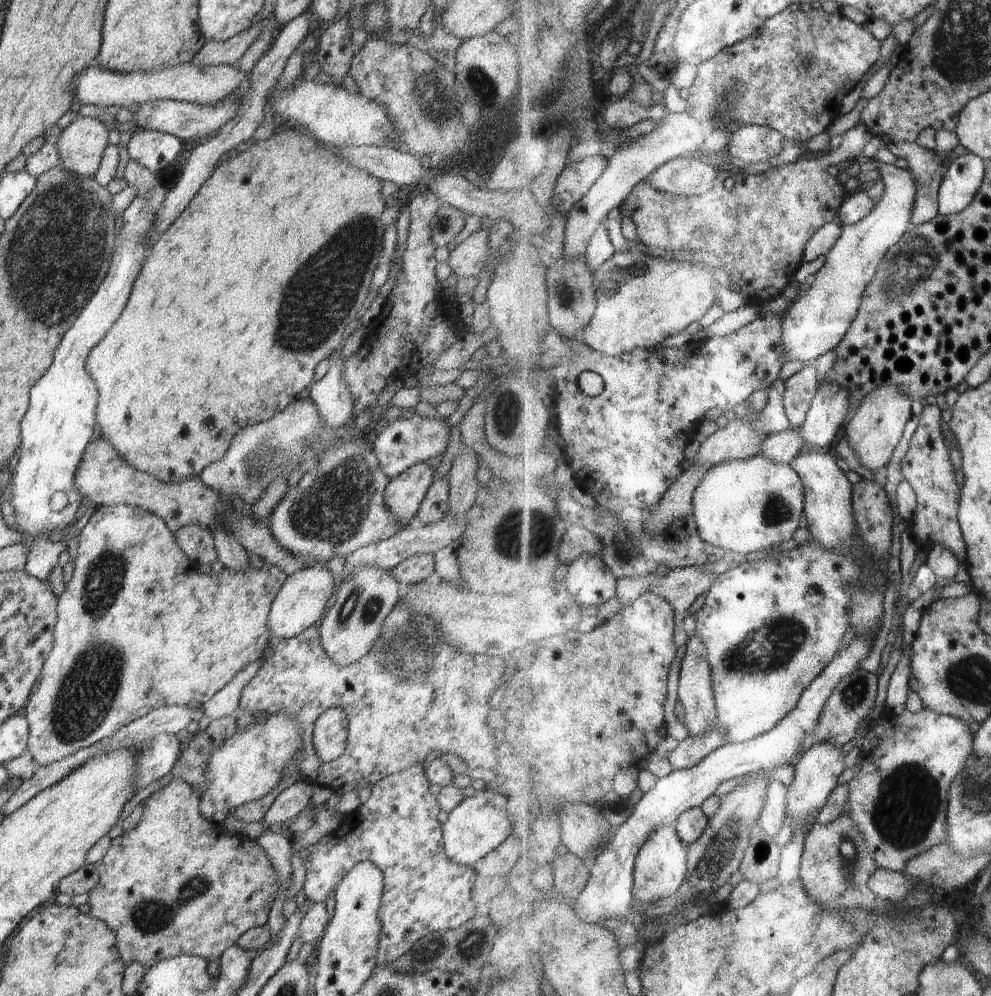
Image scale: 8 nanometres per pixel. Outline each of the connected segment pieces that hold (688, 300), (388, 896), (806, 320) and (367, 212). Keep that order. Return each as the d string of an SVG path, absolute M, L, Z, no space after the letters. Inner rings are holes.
M625 252L616 254L595 272L597 288L597 312L590 325L584 332L584 342L591 349L600 353L618 357L624 352L634 351L636 348L658 346L668 338L680 334L690 324L702 320L706 312L718 303L716 288L718 280L714 279L713 267L708 270L684 266L678 262L668 262L664 258L654 258L642 252Z
M421 764L382 777L380 782L370 786L370 799L362 803L355 812L346 815L337 830L298 852L306 867L306 882L301 891L305 892L309 906L317 903L325 906L330 893L335 892L344 876L359 863L369 861L383 873L383 896L377 913L381 924L378 964L392 963L424 936L459 928L481 911L473 900L473 885L477 873L472 867L459 866L445 856L442 825L437 820L441 809L435 795L430 792L430 787L431 783Z
M880 164L879 170L885 193L876 209L859 224L843 226L843 234L827 255L824 267L817 272L816 281L800 293L784 316L783 348L787 361L800 360L808 365L816 363L828 350L836 352L861 312L866 288L877 276L884 256L916 227L913 211L917 181L912 172L892 164Z
M285 125L276 129L276 132L271 136L269 140L258 141L250 144L250 148L247 151L240 153L236 158L227 158L226 161L222 160L206 183L201 187L201 190L192 198L190 204L182 215L174 222L174 225L165 231L162 235L158 236L155 242L150 244L149 253L144 260L142 267L140 268L138 277L134 282L131 289L130 297L128 298L126 307L122 310L121 316L118 321L110 328L107 336L88 354L85 363L85 370L91 382L96 386L98 392L97 408L95 411L96 423L100 426L102 431L102 437L114 448L114 451L120 456L124 463L134 468L134 471L145 473L152 476L157 480L164 483L178 483L187 480L191 477L199 477L200 472L206 466L212 464L212 462L220 461L226 455L228 448L232 445L233 439L236 434L247 427L265 422L273 418L277 413L283 412L286 406L289 406L296 396L302 392L305 388L310 387L314 383L314 372L318 364L329 358L334 352L343 348L344 338L346 333L351 330L357 323L358 310L364 304L366 297L369 295L370 285L372 284L373 273L379 263L379 257L382 254L383 248L383 233L385 232L380 218L384 209L386 208L386 202L382 199L381 195L381 181L371 176L364 170L359 170L338 159L333 151L326 151L325 146L322 146L318 140L314 139L309 133L303 131L298 126Z

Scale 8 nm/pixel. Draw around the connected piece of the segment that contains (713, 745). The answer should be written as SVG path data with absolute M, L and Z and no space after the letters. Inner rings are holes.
M713 730L704 737L689 737L682 741L678 747L668 756L675 770L690 769L701 764L710 754L720 749L727 743L724 734Z

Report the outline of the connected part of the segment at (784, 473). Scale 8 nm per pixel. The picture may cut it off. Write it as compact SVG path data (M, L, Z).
M757 455L717 465L695 495L695 518L701 538L727 552L754 554L793 540L802 524L807 491L801 474L790 464Z

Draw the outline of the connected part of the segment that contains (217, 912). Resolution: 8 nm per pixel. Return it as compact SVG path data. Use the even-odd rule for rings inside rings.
M174 777L168 786L156 791L150 798L147 798L144 815L138 826L134 830L124 831L121 836L112 839L106 856L94 865L99 875L99 882L89 893L89 915L97 920L102 920L110 928L115 937L115 948L124 967L138 962L143 966L144 970L148 970L162 960L181 955L193 955L209 960L208 974L215 978L220 974L220 956L228 948L234 947L238 938L245 934L248 929L267 925L267 919L278 892L277 875L271 863L268 862L267 855L264 854L264 850L256 842L252 842L250 848L246 848L242 844L244 840L240 838L240 835L228 834L223 827L200 814L200 800L200 796L195 795L193 789L184 780Z

